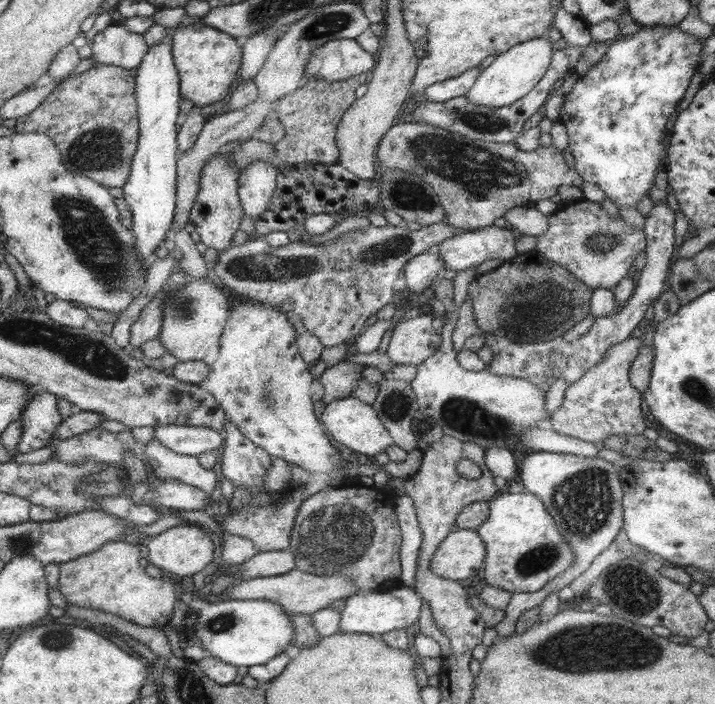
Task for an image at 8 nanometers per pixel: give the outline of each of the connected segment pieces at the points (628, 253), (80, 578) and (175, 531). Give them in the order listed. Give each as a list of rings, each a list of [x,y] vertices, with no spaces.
[[[583,199],[578,200],[578,204],[568,203],[566,208],[548,216],[548,220],[548,229],[537,237],[536,252],[572,271],[593,290],[613,289],[621,284],[638,254],[648,248],[644,230],[634,229],[620,216],[619,219],[610,216],[597,201]]]
[[[110,541],[90,554],[60,566],[58,589],[70,604],[104,610],[140,626],[163,630],[172,618],[176,592],[166,580],[150,578],[140,566],[140,550],[123,541]]]
[[[178,525],[173,526],[151,539],[145,553],[150,564],[158,569],[174,573],[180,577],[189,577],[204,570],[212,563],[214,544],[198,526]]]

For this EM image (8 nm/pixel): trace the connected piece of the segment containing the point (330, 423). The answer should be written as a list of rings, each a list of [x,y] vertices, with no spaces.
[[[346,396],[342,399],[329,402],[323,405],[322,422],[325,422],[326,429],[330,436],[340,444],[355,450],[362,456],[374,458],[376,454],[384,453],[390,446],[394,445],[393,438],[385,428],[385,423],[380,422],[380,416],[376,408],[370,404],[364,404],[358,398]]]

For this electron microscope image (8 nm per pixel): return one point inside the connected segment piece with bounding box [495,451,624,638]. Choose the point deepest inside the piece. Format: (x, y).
(585, 495)

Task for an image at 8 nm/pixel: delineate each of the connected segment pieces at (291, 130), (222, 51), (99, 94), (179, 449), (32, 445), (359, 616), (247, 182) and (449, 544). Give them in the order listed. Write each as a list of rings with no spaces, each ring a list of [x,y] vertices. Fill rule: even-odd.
[[[366,75],[349,78],[346,81],[328,83],[318,77],[304,78],[304,83],[298,90],[290,92],[274,104],[273,116],[276,116],[284,125],[286,135],[276,143],[276,158],[282,165],[297,165],[306,161],[322,164],[336,164],[340,161],[340,148],[337,146],[336,133],[342,117],[348,112],[350,106],[357,101],[355,92],[359,86],[366,82]]]
[[[189,21],[186,25],[178,26],[172,37],[174,64],[180,77],[183,99],[203,107],[220,102],[231,94],[230,86],[236,80],[236,72],[242,60],[242,50],[236,46],[232,35],[200,22]]]
[[[93,64],[80,75],[58,84],[40,108],[19,118],[15,130],[18,134],[50,135],[62,146],[61,158],[70,162],[70,170],[78,170],[78,175],[90,174],[103,187],[123,188],[140,144],[136,76],[119,66]]]
[[[156,426],[154,439],[180,455],[198,457],[220,448],[224,433],[209,427],[196,426]]]
[[[35,391],[28,402],[22,421],[25,424],[25,436],[19,453],[42,450],[50,446],[50,438],[62,424],[64,418],[58,410],[58,399],[49,392]]]
[[[404,584],[394,590],[356,592],[346,600],[346,607],[341,612],[339,630],[341,633],[386,634],[393,630],[407,629],[418,622],[424,599]]]
[[[256,161],[241,168],[240,198],[244,212],[253,220],[266,212],[277,190],[278,166],[270,161]]]
[[[455,529],[442,541],[430,566],[441,578],[466,580],[485,564],[487,552],[485,540],[477,530]]]

